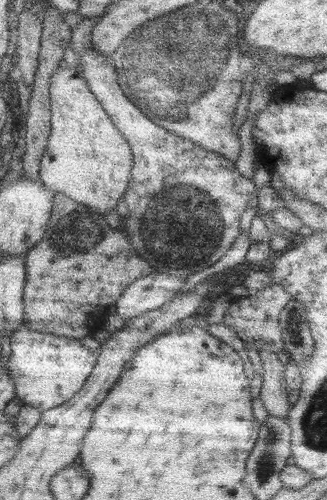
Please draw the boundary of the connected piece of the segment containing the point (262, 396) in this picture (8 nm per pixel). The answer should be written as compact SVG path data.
M263 343L256 351L262 362L262 381L258 399L268 415L285 419L290 403L284 387L283 365L276 358L276 354Z

